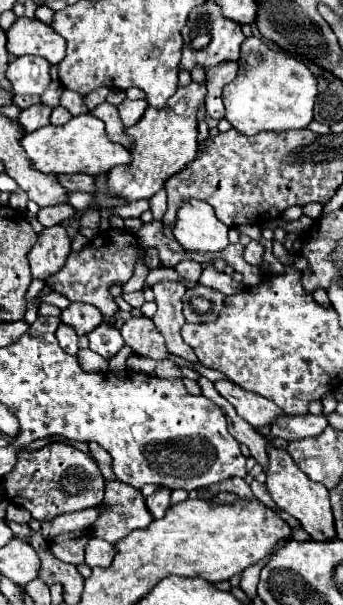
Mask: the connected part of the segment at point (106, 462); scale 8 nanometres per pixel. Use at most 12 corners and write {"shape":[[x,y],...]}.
{"shape":[[90,442],[102,476],[114,480],[112,458],[98,442]]}

